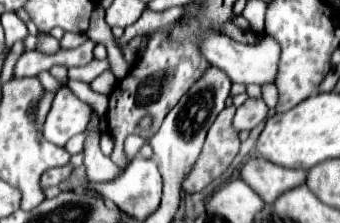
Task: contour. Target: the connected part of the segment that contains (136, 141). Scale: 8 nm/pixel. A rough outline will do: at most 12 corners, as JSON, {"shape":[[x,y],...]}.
{"shape":[[130,135],[125,140],[127,159],[131,162],[145,144],[145,139]]}

